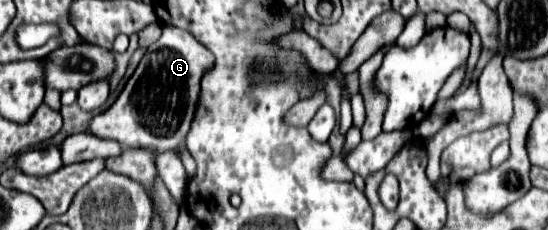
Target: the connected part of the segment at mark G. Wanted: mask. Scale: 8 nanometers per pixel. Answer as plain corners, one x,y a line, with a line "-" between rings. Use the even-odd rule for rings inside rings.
162,24
160,40
146,50
116,102
90,120
88,132
98,138
116,140
122,148
150,148
156,154
182,148
186,174
188,180
192,180
196,162
190,152
184,150
184,142
194,118
200,80
208,68
212,68
212,52
208,52
208,48
204,48
190,32
184,32
184,28

